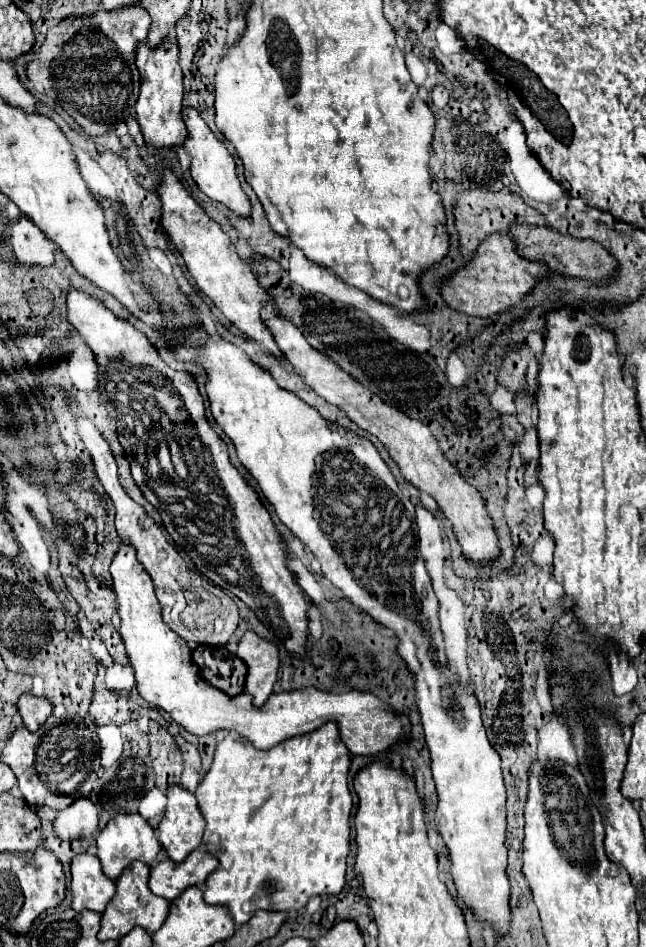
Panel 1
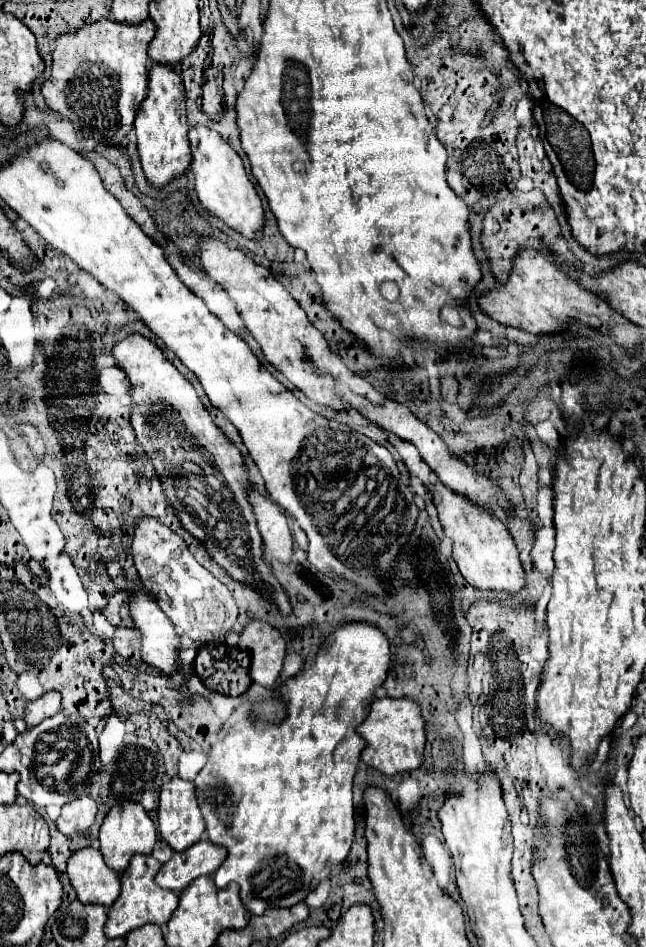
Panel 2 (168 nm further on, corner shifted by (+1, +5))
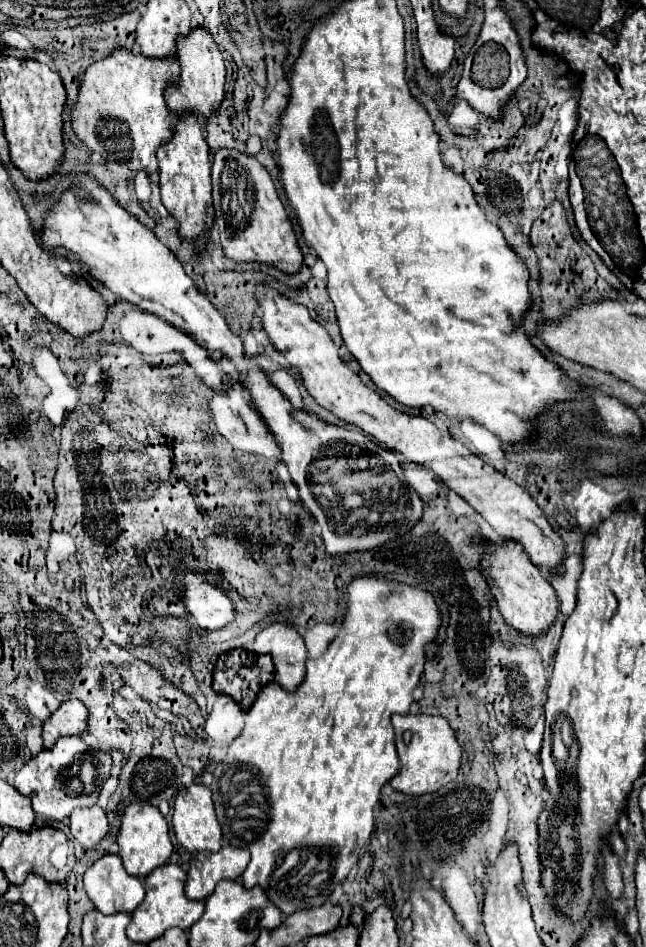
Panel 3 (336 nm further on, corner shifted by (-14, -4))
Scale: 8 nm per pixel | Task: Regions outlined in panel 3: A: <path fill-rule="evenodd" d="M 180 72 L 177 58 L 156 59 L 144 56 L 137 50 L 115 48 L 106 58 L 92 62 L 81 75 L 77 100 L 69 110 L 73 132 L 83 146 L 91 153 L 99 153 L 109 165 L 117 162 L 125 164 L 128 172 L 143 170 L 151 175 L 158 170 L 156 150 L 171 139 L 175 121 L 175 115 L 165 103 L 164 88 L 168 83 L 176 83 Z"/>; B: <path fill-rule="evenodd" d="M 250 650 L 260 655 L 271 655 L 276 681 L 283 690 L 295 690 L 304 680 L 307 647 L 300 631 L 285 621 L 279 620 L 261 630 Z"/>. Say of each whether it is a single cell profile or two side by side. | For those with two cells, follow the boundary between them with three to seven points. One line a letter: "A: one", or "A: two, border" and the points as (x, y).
A: one
B: one

